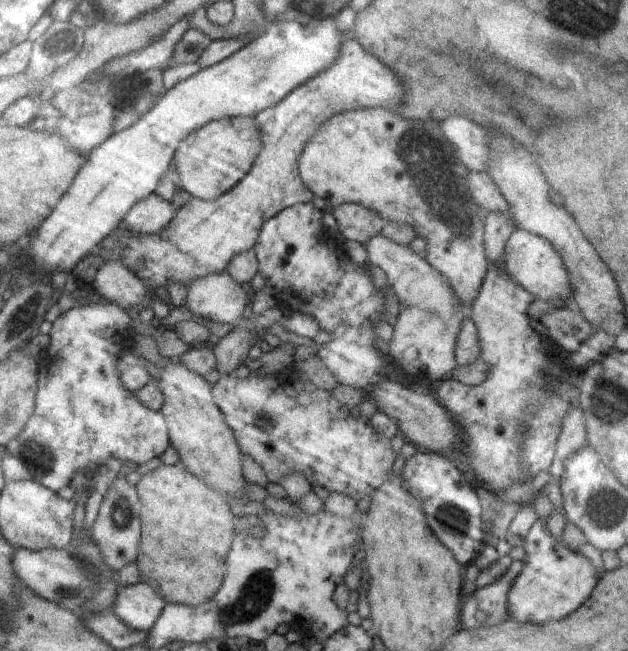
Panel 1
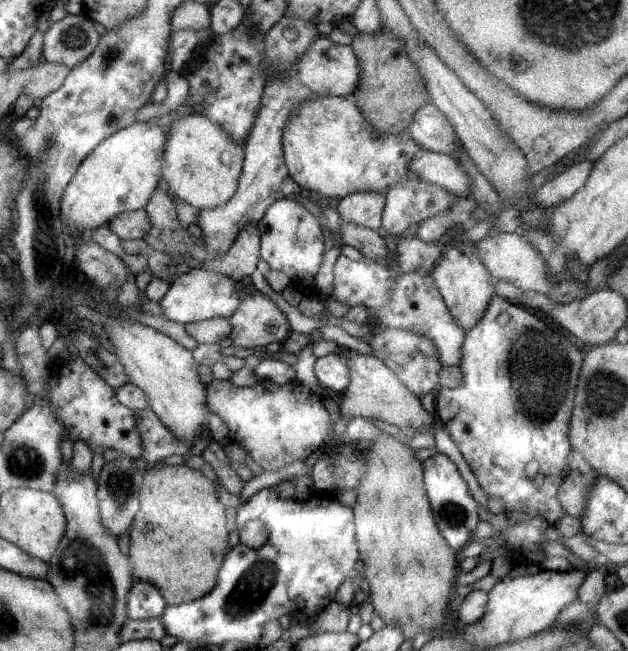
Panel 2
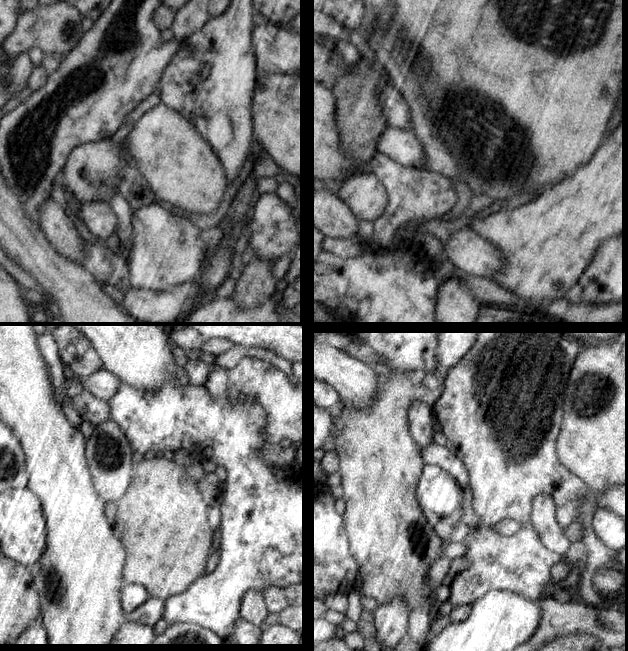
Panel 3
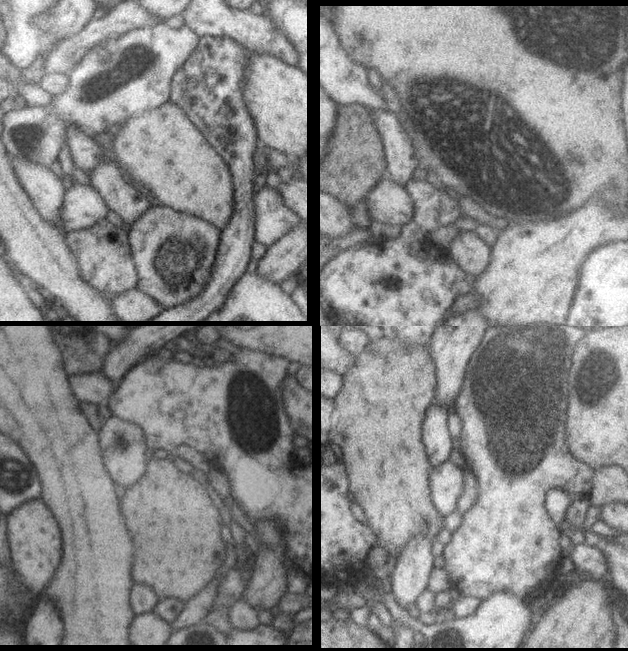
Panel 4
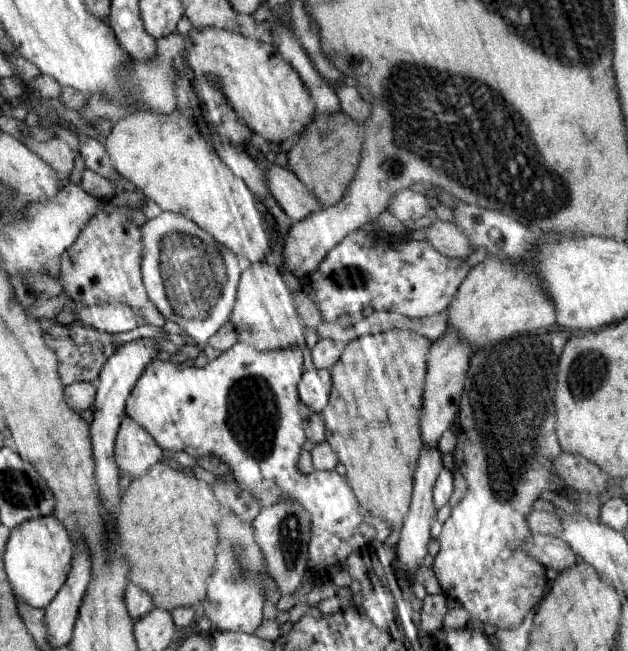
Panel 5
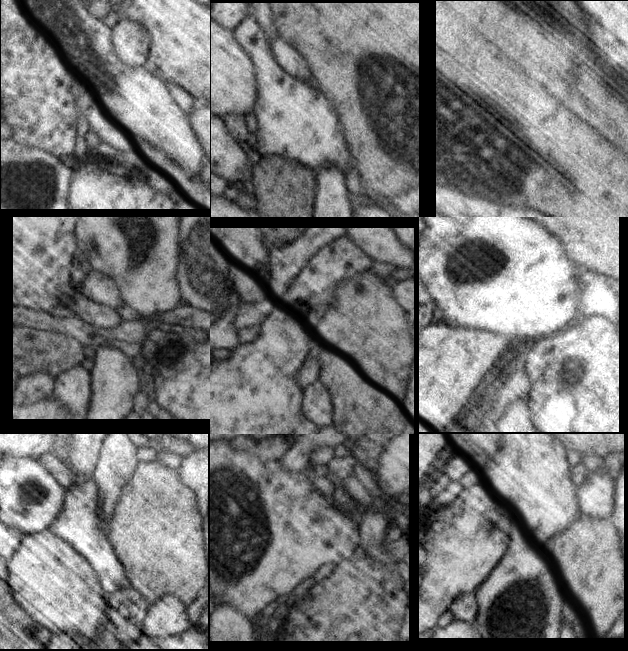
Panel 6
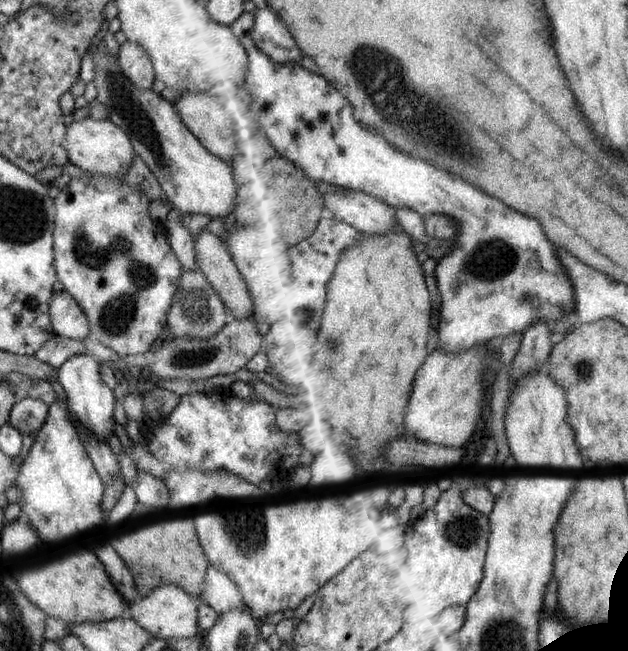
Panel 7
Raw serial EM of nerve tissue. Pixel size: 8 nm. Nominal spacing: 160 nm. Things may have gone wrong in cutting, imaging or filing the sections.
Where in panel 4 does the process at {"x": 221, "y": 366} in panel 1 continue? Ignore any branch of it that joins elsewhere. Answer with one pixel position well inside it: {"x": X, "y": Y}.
{"x": 282, "y": 259}

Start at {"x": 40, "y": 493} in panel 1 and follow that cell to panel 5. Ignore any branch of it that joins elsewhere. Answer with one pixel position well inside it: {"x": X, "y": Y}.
{"x": 39, "y": 556}

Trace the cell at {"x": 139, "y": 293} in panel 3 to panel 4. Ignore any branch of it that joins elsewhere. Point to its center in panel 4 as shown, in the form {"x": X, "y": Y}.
{"x": 135, "y": 308}

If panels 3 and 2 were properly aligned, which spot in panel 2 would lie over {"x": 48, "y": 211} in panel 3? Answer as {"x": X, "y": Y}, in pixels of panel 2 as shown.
{"x": 62, "y": 215}

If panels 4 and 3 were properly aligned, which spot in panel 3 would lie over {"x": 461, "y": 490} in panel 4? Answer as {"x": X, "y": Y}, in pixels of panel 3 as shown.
{"x": 450, "y": 501}

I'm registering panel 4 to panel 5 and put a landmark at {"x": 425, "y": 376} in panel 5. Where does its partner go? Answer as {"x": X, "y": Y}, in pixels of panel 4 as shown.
{"x": 432, "y": 372}

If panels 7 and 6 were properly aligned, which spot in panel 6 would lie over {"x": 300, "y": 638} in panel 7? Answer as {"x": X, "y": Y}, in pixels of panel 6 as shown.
{"x": 294, "y": 626}

